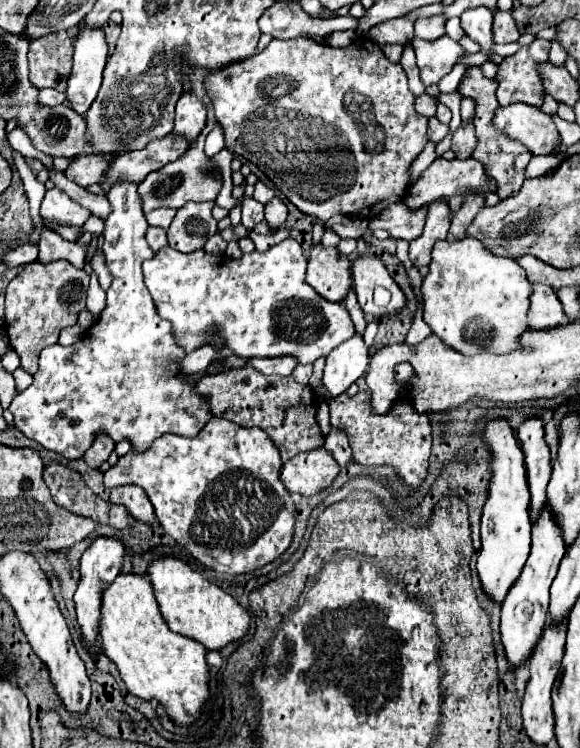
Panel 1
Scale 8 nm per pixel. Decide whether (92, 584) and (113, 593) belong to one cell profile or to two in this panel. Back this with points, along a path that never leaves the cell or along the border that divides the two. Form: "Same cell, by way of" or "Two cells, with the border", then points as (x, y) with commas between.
Two cells, with the border (98, 646), (99, 609), (101, 608), (102, 590), (108, 584), (111, 584), (118, 574), (121, 574)

